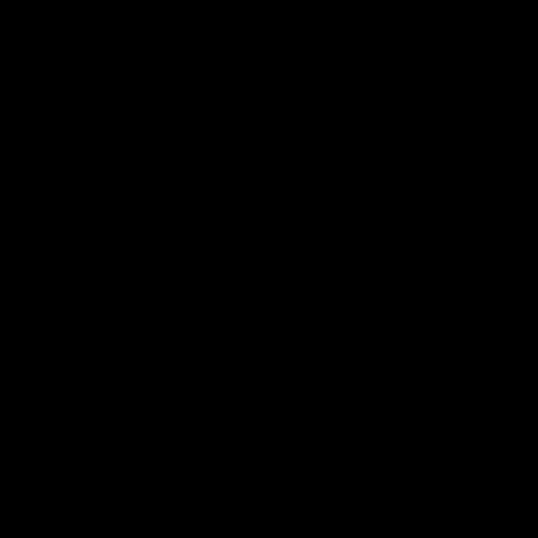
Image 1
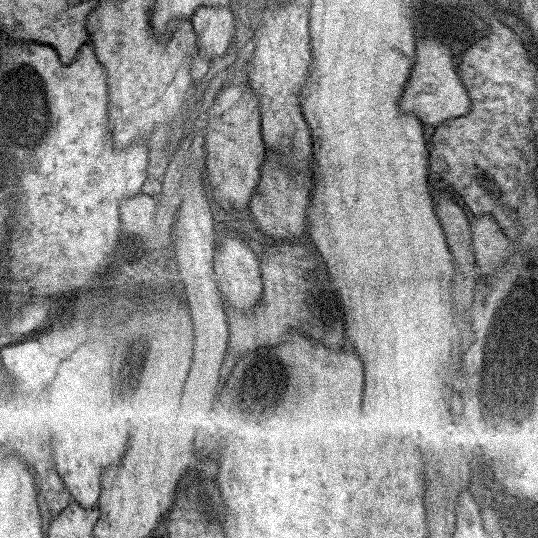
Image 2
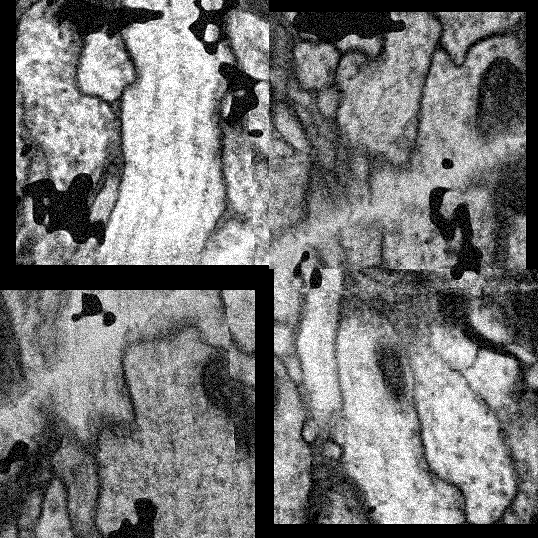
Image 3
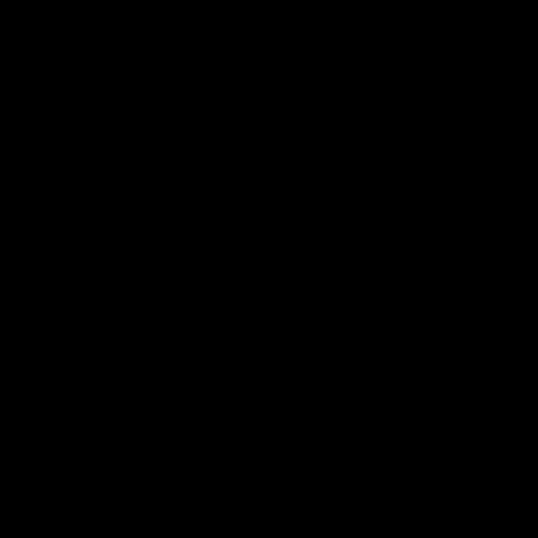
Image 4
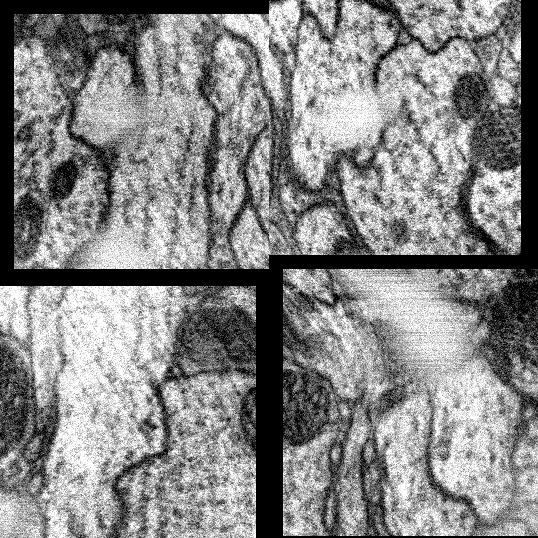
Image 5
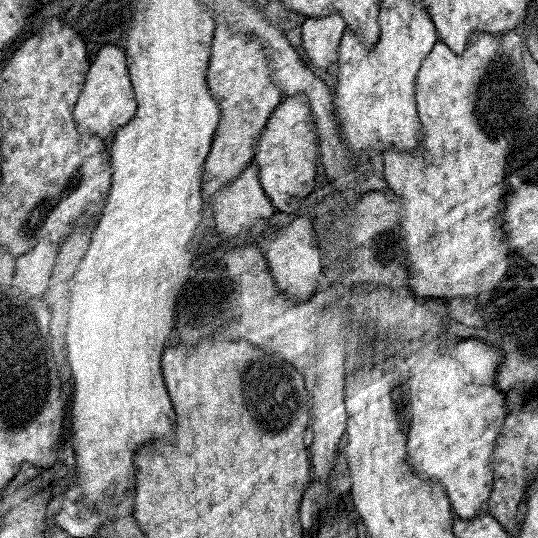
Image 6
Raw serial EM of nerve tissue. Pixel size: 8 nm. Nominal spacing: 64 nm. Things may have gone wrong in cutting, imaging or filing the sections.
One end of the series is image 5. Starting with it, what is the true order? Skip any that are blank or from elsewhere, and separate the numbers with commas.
5, 6, 2, 3

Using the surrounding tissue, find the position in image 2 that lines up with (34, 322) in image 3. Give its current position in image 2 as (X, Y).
(472, 318)

